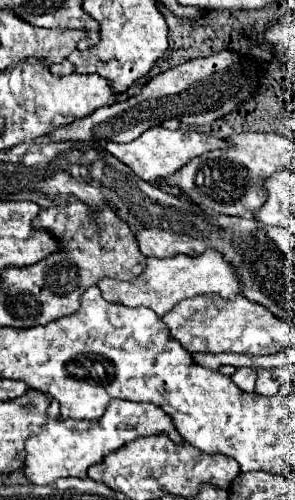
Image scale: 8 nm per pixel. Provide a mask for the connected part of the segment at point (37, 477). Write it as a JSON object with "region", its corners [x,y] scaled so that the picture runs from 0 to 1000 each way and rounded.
{"region":[[[173,800],[139,864],[92,876],[85,948],[112,968],[173,968],[227,952],[288,956],[295,936],[349,920],[356,908],[424,892],[431,884],[471,872],[546,868],[546,864],[566,864],[593,884],[614,880],[607,864],[593,864],[593,848],[580,844],[580,832],[566,832],[553,820],[532,820],[525,808],[376,800],[349,836],[302,844],[302,840],[214,840],[200,828],[200,808]]]}

